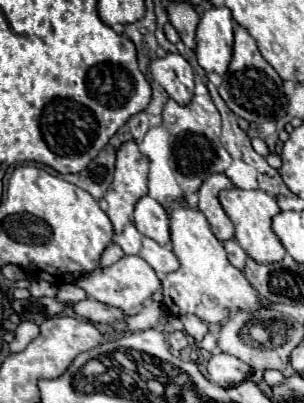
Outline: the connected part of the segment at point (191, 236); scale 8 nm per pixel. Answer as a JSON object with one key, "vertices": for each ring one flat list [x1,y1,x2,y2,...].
{"vertices":[[184,198,180,202,170,204,170,242,172,250,180,260,180,268,172,274,166,274,162,280,164,296,170,304,174,304,180,314,196,314,200,320,208,324,216,324,228,318,230,312,240,308,256,310,262,302,256,290,248,284,244,274,234,268,228,258,222,242,214,236,208,226,204,214,198,208,192,208]]}

